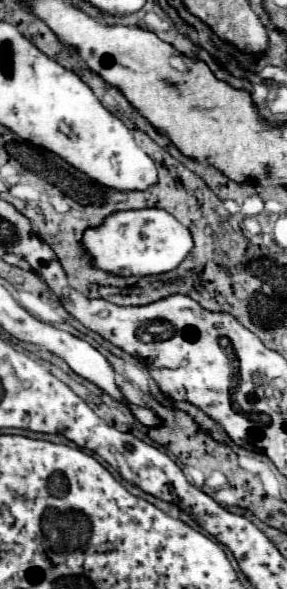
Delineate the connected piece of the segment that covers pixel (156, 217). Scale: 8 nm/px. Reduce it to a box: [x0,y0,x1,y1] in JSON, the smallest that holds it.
[81,209,193,277]

